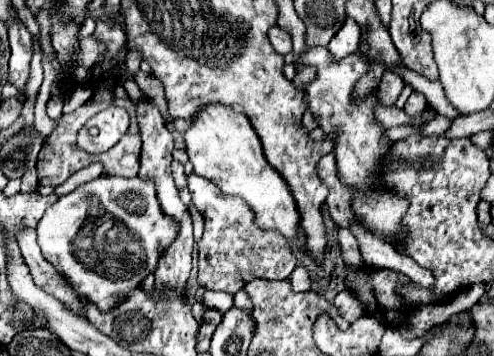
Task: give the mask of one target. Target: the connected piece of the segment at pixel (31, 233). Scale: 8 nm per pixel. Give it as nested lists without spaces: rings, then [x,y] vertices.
[[[27,227],[21,233],[17,233],[17,243],[21,247],[21,255],[31,271],[35,285],[39,289],[43,289],[45,293],[53,295],[57,301],[61,301],[65,305],[65,309],[69,309],[73,315],[85,317],[85,303],[77,297],[77,293],[71,291],[71,287],[65,285],[65,279],[55,271],[55,267],[45,261],[43,253],[37,245],[35,229]]]

